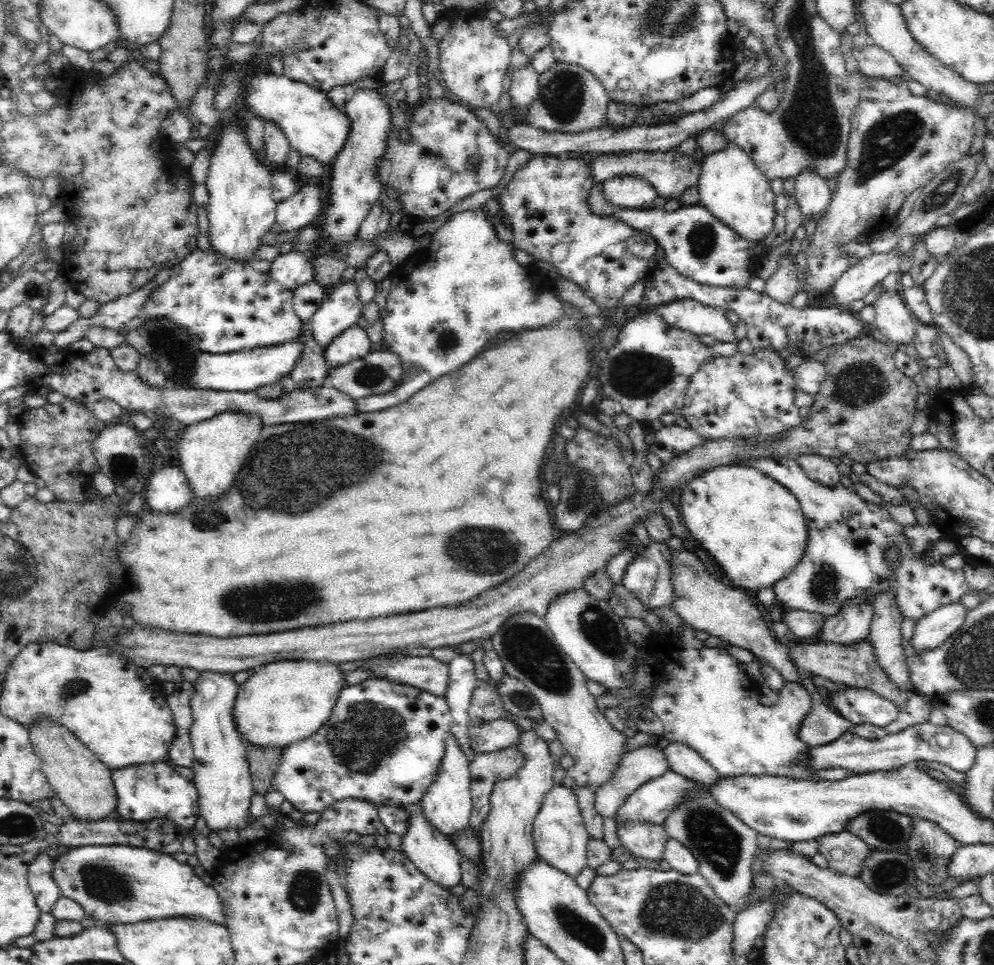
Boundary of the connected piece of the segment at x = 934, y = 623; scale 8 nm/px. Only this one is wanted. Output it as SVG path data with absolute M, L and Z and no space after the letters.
M958 601L919 618L910 638L914 653L922 654L934 647L939 647L962 626L968 612Z

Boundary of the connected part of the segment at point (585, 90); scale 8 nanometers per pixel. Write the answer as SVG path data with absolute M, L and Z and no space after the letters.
M555 61L539 74L538 92L529 105L528 125L546 132L582 133L608 126L606 106L609 96L589 70L582 67Z

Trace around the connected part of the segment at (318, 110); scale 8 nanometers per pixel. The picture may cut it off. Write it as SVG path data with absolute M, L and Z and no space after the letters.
M274 72L258 74L250 80L246 94L246 104L250 112L260 116L260 119L276 123L293 150L300 152L301 156L312 156L322 165L333 162L352 130L350 118L343 108L336 106L326 93L304 82L288 80L286 75L274 76Z

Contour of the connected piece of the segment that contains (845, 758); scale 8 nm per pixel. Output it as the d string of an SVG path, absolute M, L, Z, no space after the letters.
M926 721L914 724L897 733L886 734L877 740L867 740L846 730L833 742L808 748L804 757L814 769L845 768L849 774L868 774L900 768L910 761L928 760L950 766L956 772L968 772L974 764L978 750L968 742L968 738L950 725L934 725Z

